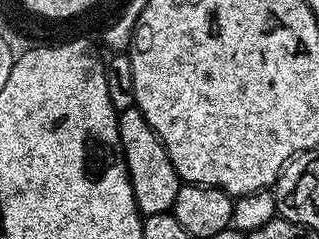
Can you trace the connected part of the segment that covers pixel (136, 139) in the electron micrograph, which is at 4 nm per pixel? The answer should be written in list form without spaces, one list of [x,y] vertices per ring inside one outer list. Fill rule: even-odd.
[[[135,106],[123,110],[117,118],[121,153],[125,156],[125,165],[129,171],[131,190],[135,194],[135,206],[142,217],[151,214],[172,212],[175,194],[179,194],[183,183],[181,176],[171,166],[171,158],[147,118]]]

